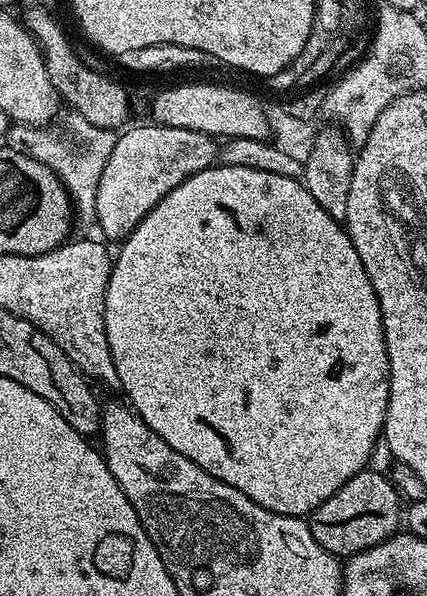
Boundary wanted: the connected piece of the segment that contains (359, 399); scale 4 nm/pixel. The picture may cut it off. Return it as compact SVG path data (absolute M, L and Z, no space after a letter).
M217 163L210 169L195 173L193 177L186 179L178 187L174 187L174 191L166 194L141 219L138 227L134 227L132 234L124 238L119 249L120 254L118 252L115 254L112 274L108 280L106 295L104 296L106 339L110 339L110 355L114 355L114 371L118 371L119 388L124 389L125 395L128 396L126 398L127 404L136 410L136 414L146 423L146 427L150 427L150 431L154 431L154 435L161 437L167 445L174 447L174 451L178 451L178 455L190 459L198 467L202 467L202 471L206 471L217 481L242 491L242 495L254 499L254 503L258 503L264 509L291 517L310 515L326 499L330 499L330 495L334 495L334 491L338 491L338 487L342 487L350 478L363 471L371 457L371 452L374 451L376 441L382 437L386 407L388 406L388 356L386 355L382 311L378 303L378 295L374 295L374 287L366 275L366 267L362 267L362 259L358 259L358 251L350 239L348 230L344 228L341 222L335 221L330 215L326 215L326 211L322 211L322 207L318 207L314 195L310 195L310 191L306 191L303 183L295 177L270 175L270 171L254 171L250 167L230 167Z

